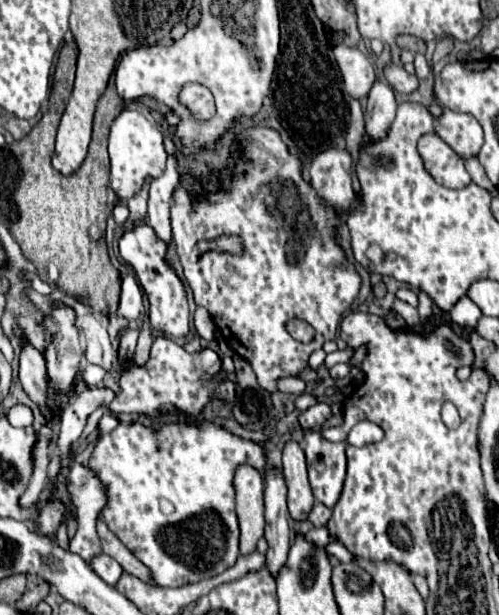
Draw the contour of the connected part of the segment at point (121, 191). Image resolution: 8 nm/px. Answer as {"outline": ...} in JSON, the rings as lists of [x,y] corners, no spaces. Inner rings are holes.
{"outline":[[[139,100],[130,102],[123,113],[113,121],[111,135],[109,135],[109,157],[111,157],[111,189],[117,193],[119,199],[127,201],[133,193],[139,191],[143,179],[151,175],[153,179],[163,175],[167,163],[167,151],[163,147],[163,129],[161,121],[163,115],[144,106]]]}

